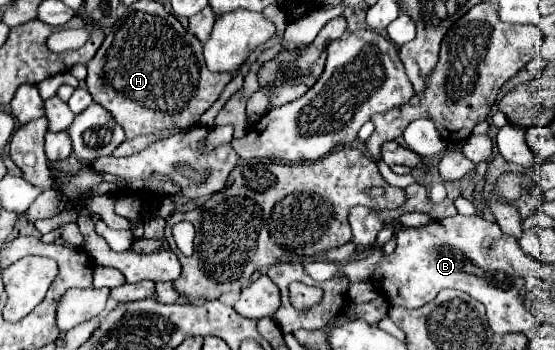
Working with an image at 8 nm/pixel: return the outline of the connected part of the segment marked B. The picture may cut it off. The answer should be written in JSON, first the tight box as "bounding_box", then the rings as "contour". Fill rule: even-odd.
{"bounding_box":[373,214,539,334],"contour":[[[455,214],[451,218],[435,220],[429,226],[423,228],[405,228],[397,234],[397,248],[393,254],[385,256],[379,270],[373,274],[377,282],[381,282],[381,288],[387,292],[393,304],[401,304],[405,308],[421,308],[427,302],[431,302],[443,288],[455,288],[471,298],[479,300],[487,308],[487,318],[491,324],[491,330],[495,334],[527,334],[533,328],[539,326],[535,316],[523,306],[521,294],[525,298],[525,280],[519,276],[517,270],[511,266],[511,258],[507,256],[521,256],[517,250],[519,242],[513,240],[513,236],[505,236],[497,222],[487,222],[479,216],[461,216]]]}

